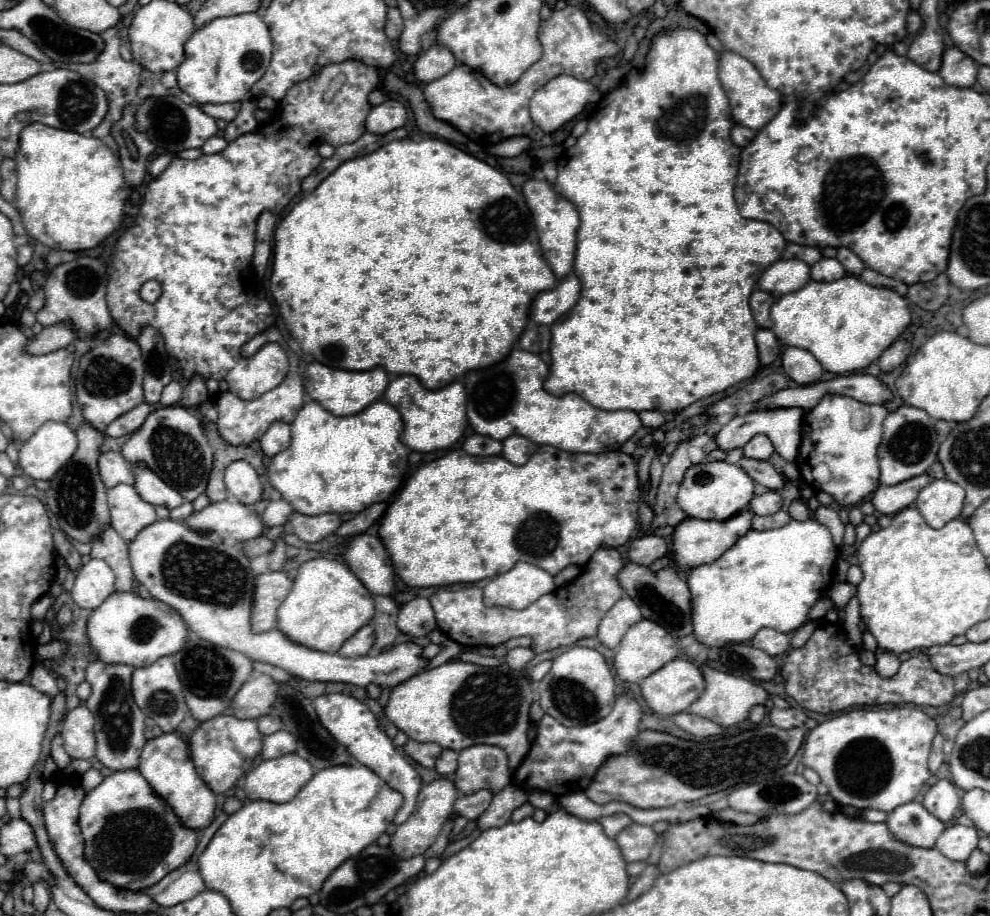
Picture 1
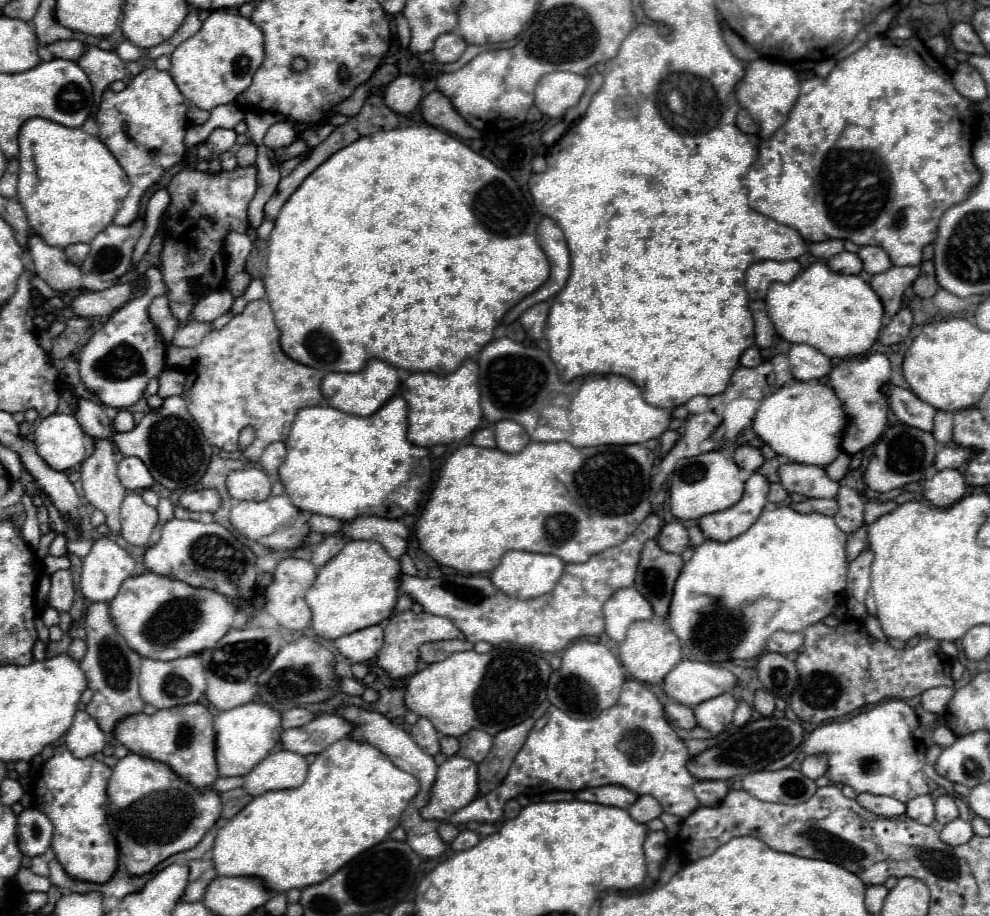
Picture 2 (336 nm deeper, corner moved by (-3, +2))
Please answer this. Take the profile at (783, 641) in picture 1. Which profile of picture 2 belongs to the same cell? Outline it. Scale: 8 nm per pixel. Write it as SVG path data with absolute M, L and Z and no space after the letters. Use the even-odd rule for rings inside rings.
M777 631L771 635L767 641L767 651L775 653L791 653L797 651L803 645L803 635L801 633L787 633L787 631Z

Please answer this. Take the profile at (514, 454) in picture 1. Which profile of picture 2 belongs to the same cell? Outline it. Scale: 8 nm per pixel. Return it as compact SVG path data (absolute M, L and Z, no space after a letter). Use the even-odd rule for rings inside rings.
M509 419L497 421L493 427L493 433L495 433L497 447L507 453L519 453L531 441L519 423Z

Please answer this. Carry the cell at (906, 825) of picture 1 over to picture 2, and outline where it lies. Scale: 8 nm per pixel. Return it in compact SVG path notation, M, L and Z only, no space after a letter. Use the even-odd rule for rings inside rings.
M919 795L907 803L907 815L923 825L929 825L935 819L933 809L933 797L931 795Z

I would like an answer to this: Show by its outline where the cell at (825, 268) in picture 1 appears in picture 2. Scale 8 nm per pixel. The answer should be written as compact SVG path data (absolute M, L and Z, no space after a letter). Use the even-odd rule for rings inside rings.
M849 251L833 255L827 261L827 265L837 273L853 273L853 275L857 275L863 269L863 261L855 253L849 253Z

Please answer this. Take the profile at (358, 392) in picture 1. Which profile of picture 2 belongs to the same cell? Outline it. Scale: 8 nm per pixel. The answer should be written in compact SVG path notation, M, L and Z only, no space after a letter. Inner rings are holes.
M369 359L367 367L357 373L327 373L321 383L321 393L327 399L327 403L343 413L351 415L373 415L377 409L381 409L393 395L399 385L397 369L381 359Z

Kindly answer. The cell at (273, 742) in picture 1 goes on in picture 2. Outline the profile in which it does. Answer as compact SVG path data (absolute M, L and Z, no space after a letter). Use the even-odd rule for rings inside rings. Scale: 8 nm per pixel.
M325 713L315 717L311 723L295 729L287 729L281 735L283 749L299 755L317 755L331 743L349 737L353 725L337 713Z

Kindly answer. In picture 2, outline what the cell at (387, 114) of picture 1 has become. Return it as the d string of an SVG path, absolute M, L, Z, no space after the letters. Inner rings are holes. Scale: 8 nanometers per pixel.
M399 75L385 89L385 105L395 113L411 113L423 97L421 79L413 75Z

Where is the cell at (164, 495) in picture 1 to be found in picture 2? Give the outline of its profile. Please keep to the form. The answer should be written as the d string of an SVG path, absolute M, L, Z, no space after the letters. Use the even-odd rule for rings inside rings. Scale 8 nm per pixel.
M201 489L201 491L189 491L185 495L181 495L179 505L189 509L189 511L207 511L207 513L215 513L221 505L221 497L219 491L215 489Z

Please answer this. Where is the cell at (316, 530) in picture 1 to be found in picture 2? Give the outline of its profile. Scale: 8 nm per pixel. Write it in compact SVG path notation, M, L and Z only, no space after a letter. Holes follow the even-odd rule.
M357 517L351 523L343 523L343 533L349 539L375 539L395 559L407 551L409 529L403 525L403 521L397 519Z

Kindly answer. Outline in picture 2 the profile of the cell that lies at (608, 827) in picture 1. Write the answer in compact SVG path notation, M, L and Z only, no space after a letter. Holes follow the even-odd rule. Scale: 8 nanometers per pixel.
M641 795L641 797L637 797L637 801L629 807L629 813L631 813L631 817L633 817L635 821L639 821L639 823L649 823L651 819L657 819L657 817L663 813L663 809L661 809L659 801L653 799L651 795Z

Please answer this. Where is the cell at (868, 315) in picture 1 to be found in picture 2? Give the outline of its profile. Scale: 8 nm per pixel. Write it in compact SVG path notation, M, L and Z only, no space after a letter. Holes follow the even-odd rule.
M817 261L803 269L791 283L771 283L767 291L767 313L777 333L789 343L807 343L827 357L855 357L877 341L883 305L877 293L859 275L839 275Z

